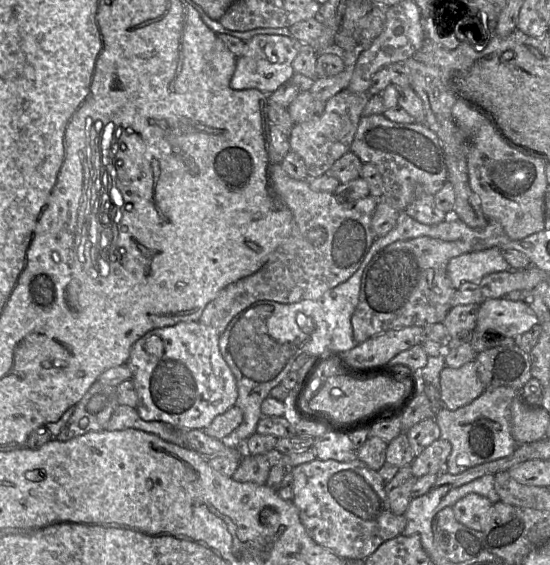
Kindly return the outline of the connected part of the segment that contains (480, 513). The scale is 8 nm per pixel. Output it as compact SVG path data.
M470 493L459 499L451 508L459 523L470 529L482 531L488 522L492 505L486 497Z

